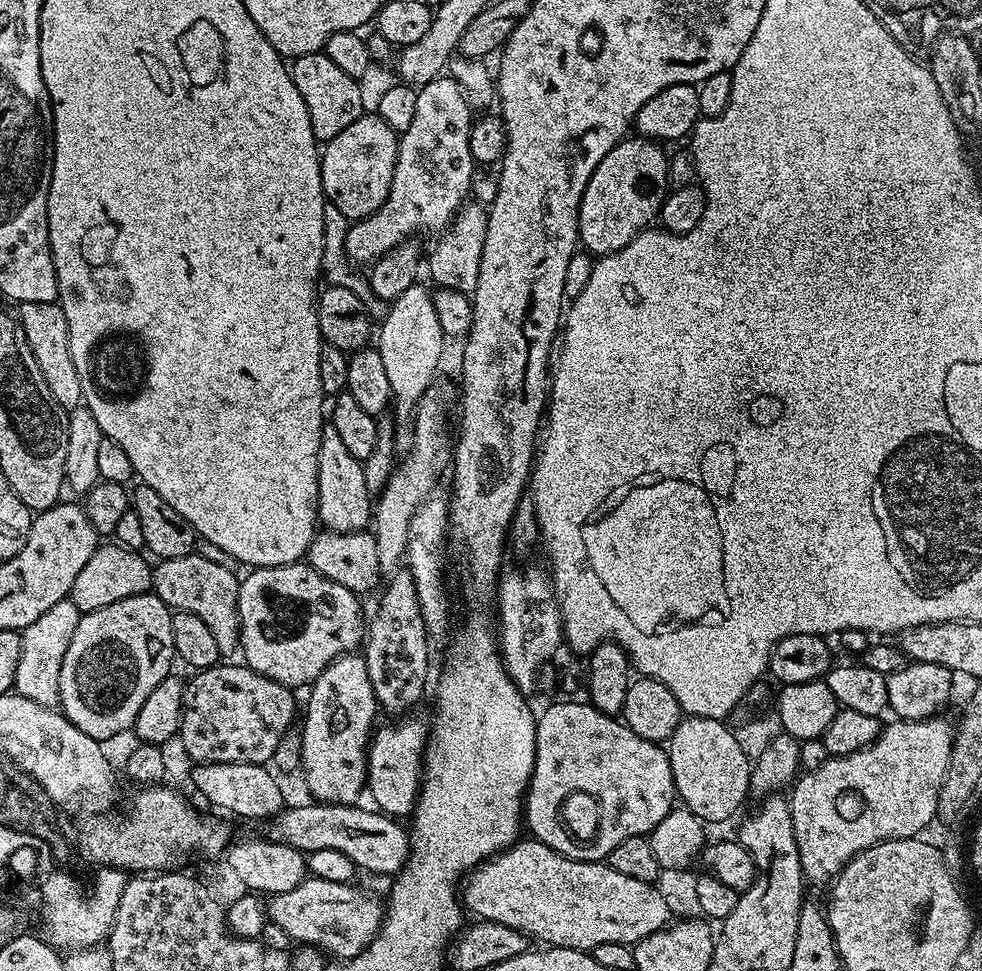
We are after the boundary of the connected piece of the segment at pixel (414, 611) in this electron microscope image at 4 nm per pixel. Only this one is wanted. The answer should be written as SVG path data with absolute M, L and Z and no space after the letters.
M407 567L391 573L374 618L369 619L362 655L379 707L393 716L405 715L424 694L430 666L430 637L422 618L417 587Z

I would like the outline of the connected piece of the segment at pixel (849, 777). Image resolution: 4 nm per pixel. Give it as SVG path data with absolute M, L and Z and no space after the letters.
M933 718L931 720L901 720L893 719L893 724L885 723L880 729L880 736L877 740L873 740L871 744L867 744L865 748L859 748L857 752L851 752L845 756L834 756L824 763L818 770L813 772L804 772L791 785L790 803L792 806L792 821L794 822L794 838L798 842L798 858L802 862L802 870L804 871L805 881L809 885L824 884L827 885L840 871L857 856L859 852L865 852L870 846L880 844L884 840L910 840L921 835L920 832L927 826L931 820L937 819L936 807L938 806L938 798L940 791L944 785L944 779L948 773L950 766L950 758L952 757L952 741L954 739L953 721L940 720L944 718Z

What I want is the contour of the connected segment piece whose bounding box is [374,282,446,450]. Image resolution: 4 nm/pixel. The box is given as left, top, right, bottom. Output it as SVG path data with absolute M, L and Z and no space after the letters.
M417 282L410 286L410 290L402 290L402 294L398 294L398 298L394 301L391 301L387 305L386 311L383 313L384 321L381 324L378 324L378 335L375 337L374 340L374 347L377 348L378 351L382 354L382 363L386 369L386 375L390 377L390 390L392 391L392 402L391 407L395 410L394 411L394 419L396 421L396 446L397 449L400 450L407 450L412 446L412 426L416 418L416 407L420 405L420 399L424 396L429 395L430 389L428 388L432 384L432 379L436 376L436 371L440 368L440 359L444 356L444 343L446 343L446 337L444 335L444 331L442 330L441 323L438 322L438 310L434 310L434 302L432 301L432 292L429 289L424 289L422 286L423 283Z

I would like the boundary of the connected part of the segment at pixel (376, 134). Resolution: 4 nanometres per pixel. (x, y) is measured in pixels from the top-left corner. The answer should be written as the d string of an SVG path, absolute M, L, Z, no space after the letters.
M365 114L358 122L350 122L338 138L327 141L320 153L320 173L322 174L322 190L324 199L332 204L337 213L345 221L365 220L390 194L390 186L394 178L394 166L398 158L400 142L398 133L382 118L375 114Z

